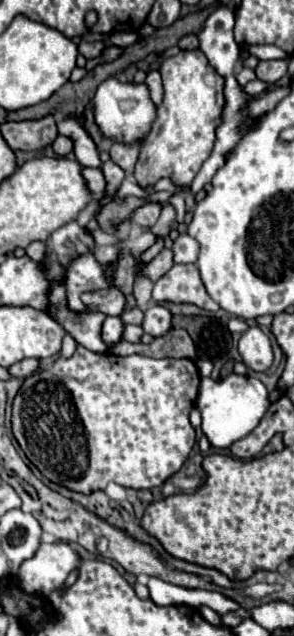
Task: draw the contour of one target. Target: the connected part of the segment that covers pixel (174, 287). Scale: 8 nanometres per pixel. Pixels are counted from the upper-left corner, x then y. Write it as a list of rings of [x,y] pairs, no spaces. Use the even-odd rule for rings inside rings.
[[[173,265],[173,269],[157,280],[153,287],[155,303],[191,303],[208,311],[217,311],[219,305],[207,295],[199,277],[197,265]]]

